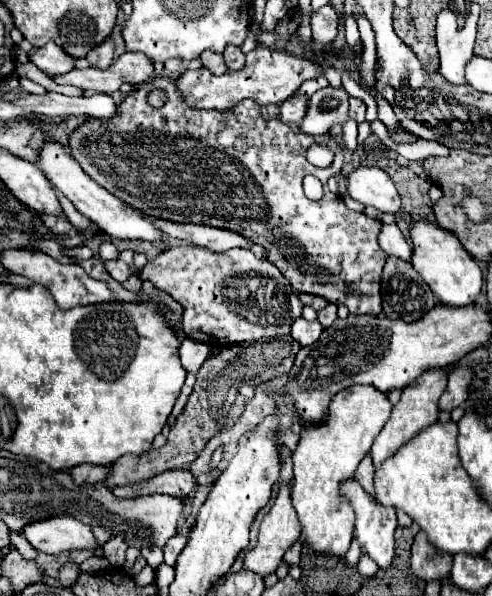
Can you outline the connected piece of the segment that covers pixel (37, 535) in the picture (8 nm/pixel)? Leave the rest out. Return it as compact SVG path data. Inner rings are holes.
M55 516L49 520L33 522L23 530L33 548L45 554L73 552L73 550L97 550L101 548L91 526L79 522L73 516Z

